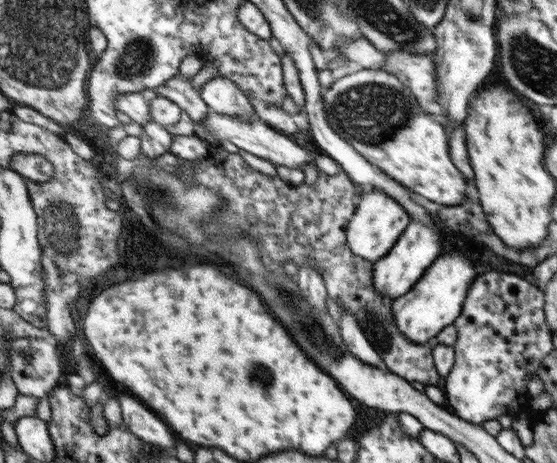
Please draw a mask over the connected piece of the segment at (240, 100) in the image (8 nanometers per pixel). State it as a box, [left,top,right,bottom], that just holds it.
[198,76,255,117]

